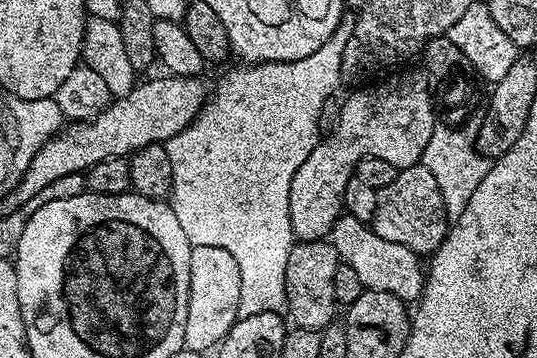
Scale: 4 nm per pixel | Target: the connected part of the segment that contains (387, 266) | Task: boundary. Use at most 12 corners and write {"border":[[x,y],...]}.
{"border":[[347,212],[330,241],[365,290],[424,293],[421,255]]}

